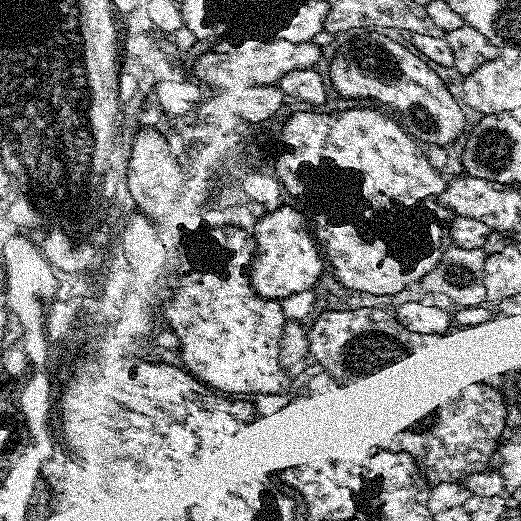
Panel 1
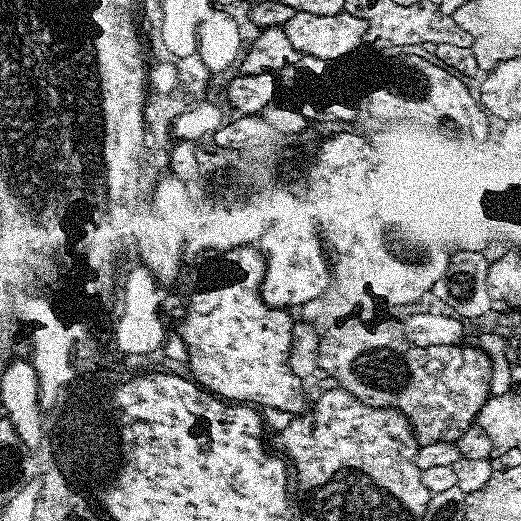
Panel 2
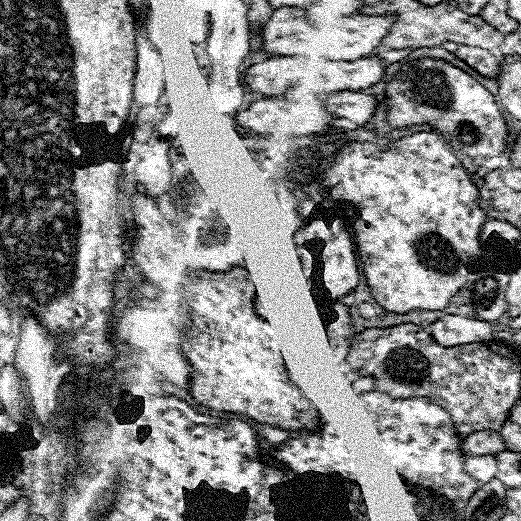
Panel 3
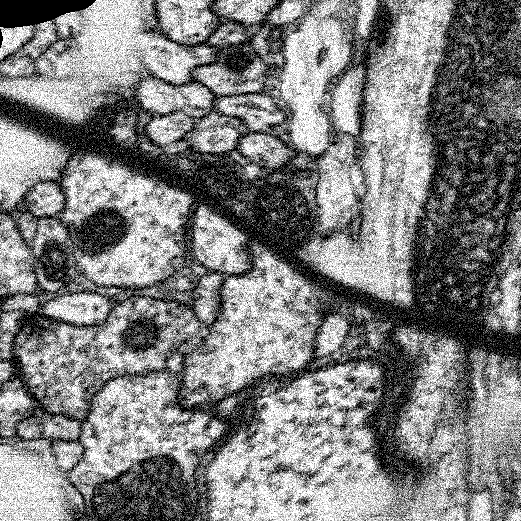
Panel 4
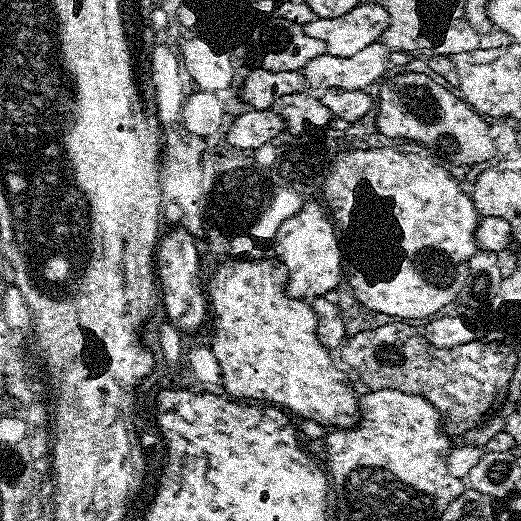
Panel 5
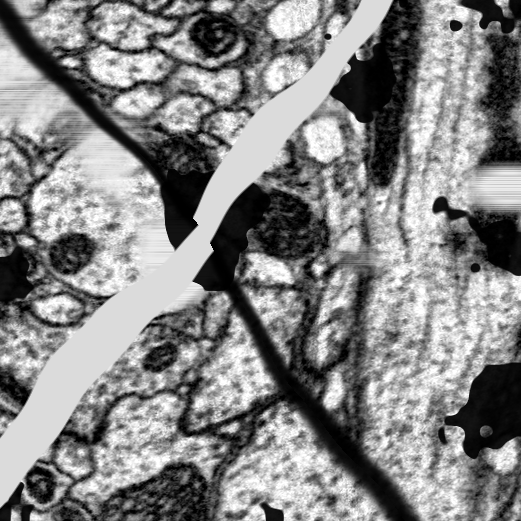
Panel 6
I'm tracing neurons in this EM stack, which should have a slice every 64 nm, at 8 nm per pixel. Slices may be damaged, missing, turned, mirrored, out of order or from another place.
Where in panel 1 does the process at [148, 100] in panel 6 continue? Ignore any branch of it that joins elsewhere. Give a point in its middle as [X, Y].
[305, 84]

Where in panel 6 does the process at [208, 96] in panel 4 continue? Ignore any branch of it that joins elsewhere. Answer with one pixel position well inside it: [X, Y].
[112, 68]

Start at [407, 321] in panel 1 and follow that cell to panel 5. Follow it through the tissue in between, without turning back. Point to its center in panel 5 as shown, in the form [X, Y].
[445, 333]

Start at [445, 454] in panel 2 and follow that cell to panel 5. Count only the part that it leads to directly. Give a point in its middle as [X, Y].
[478, 436]

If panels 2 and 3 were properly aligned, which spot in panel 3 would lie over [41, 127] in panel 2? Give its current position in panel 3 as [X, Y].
[15, 127]

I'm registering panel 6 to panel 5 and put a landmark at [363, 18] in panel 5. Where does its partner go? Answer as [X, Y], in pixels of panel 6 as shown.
[124, 16]

